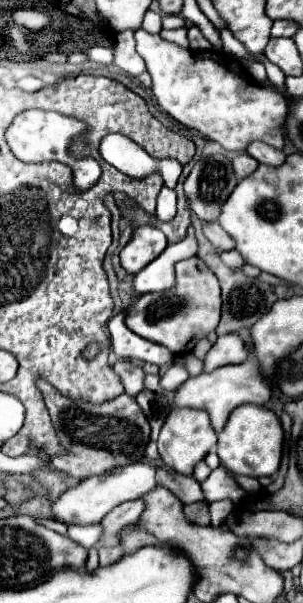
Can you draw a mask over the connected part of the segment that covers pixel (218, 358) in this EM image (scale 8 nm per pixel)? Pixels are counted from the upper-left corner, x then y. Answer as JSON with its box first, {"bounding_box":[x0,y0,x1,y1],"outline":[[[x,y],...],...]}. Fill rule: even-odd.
{"bounding_box":[203,334,249,372],"outline":[[[237,334],[219,336],[217,342],[211,346],[207,356],[203,358],[203,372],[213,372],[215,368],[239,364],[249,358],[249,352],[243,344],[243,340]]]}

